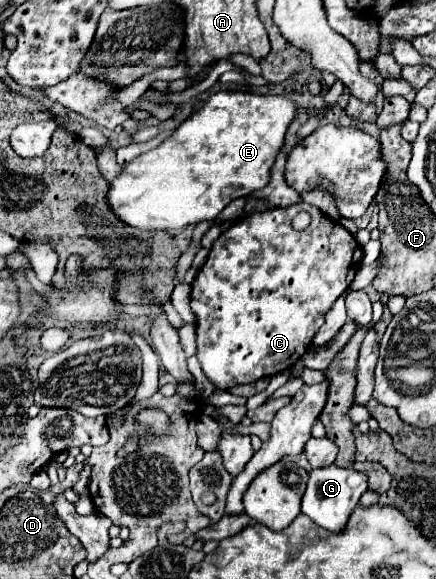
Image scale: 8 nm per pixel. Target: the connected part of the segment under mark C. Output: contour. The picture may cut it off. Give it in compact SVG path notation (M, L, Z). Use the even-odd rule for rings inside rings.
M305 202L285 206L285 208L267 208L263 212L251 212L249 216L243 216L237 222L233 222L229 226L229 230L221 232L221 236L213 242L205 264L201 266L201 270L197 272L197 276L195 276L193 284L191 284L191 310L193 310L195 318L197 318L197 322L195 322L195 328L197 328L197 354L195 356L197 356L199 364L201 364L201 370L205 372L205 376L215 384L215 388L225 388L227 390L227 388L231 388L235 384L249 384L249 382L255 382L259 378L269 378L273 374L289 370L309 350L309 346L313 342L313 336L317 334L317 330L325 322L323 316L333 308L335 300L349 288L349 284L353 282L353 276L357 274L357 270L361 266L361 260L363 260L363 250L357 244L355 236L347 228L343 228L339 222L335 222L333 218L323 216L323 212L319 212L319 208L315 208L311 204L305 204ZM301 210L305 210L311 216L311 224L305 230L299 232L299 230L295 230L291 226L291 222Z

